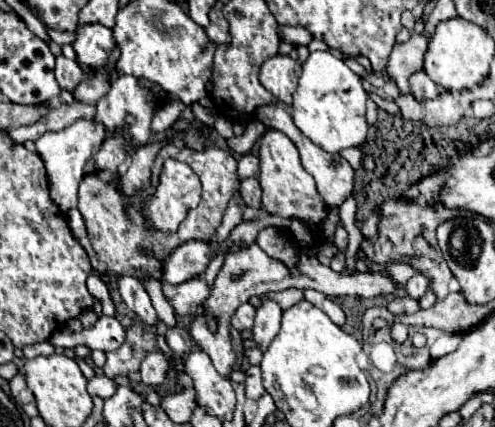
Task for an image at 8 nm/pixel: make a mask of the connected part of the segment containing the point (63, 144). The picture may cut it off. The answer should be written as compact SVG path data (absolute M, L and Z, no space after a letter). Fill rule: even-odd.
M77 120L75 124L59 130L59 132L45 132L43 136L37 138L35 148L37 148L37 154L41 156L41 160L45 162L45 168L47 168L51 198L63 212L77 206L79 176L85 174L85 164L91 160L93 148L99 146L105 138L107 138L105 126L95 122L95 120Z

